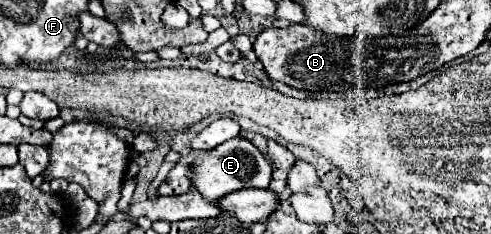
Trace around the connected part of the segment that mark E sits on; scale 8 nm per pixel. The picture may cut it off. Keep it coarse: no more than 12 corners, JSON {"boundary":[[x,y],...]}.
{"boundary":[[229,139],[191,161],[205,201],[267,189],[271,165],[251,141]]}

